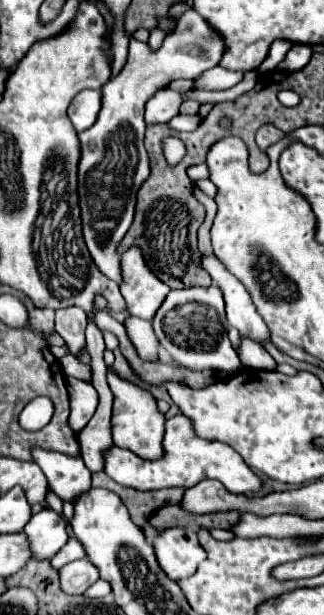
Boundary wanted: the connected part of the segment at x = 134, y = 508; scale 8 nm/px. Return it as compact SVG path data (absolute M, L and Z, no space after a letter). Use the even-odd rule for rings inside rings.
M105 472L93 474L93 484L99 488L107 486L109 490L115 490L119 494L119 498L127 504L131 520L137 526L147 524L151 512L155 512L167 504L179 504L183 498L183 492L185 492L183 488L169 488L169 490L165 488L165 490L157 490L157 492L137 492L137 490L131 490L127 486L119 486L119 484L111 482L111 478Z

